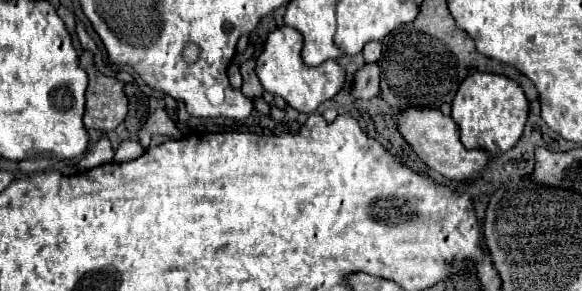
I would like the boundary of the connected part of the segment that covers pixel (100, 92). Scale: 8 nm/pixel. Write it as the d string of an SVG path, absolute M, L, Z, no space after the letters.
M83 51L79 65L89 77L83 123L87 129L111 133L127 115L127 97L123 93L123 83L99 73L93 67L93 55L87 55L87 51Z

